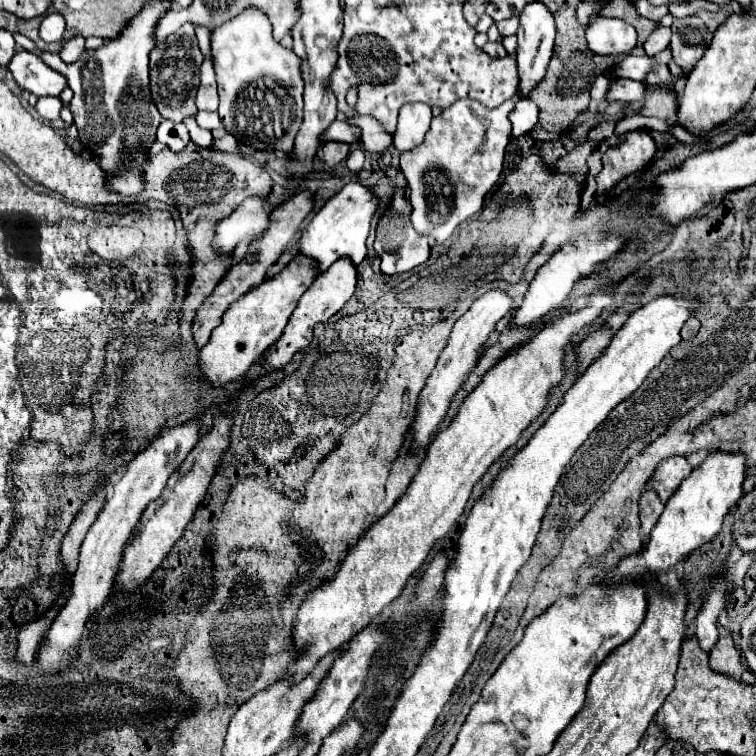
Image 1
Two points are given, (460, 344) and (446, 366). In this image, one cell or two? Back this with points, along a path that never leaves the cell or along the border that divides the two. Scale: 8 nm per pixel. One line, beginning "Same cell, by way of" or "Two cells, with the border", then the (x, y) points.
Same cell, by way of (456, 353), (452, 366)

